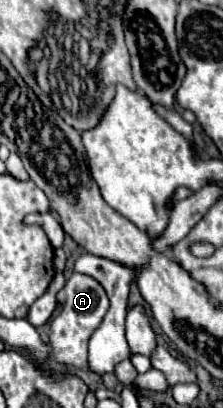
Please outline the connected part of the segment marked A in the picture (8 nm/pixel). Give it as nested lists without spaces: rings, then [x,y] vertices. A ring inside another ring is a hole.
[[[72,273],[64,289],[58,293],[58,305],[62,309],[50,323],[52,357],[62,365],[72,365],[78,369],[88,370],[88,339],[96,331],[96,327],[102,323],[108,311],[106,291],[94,277],[84,273]]]

